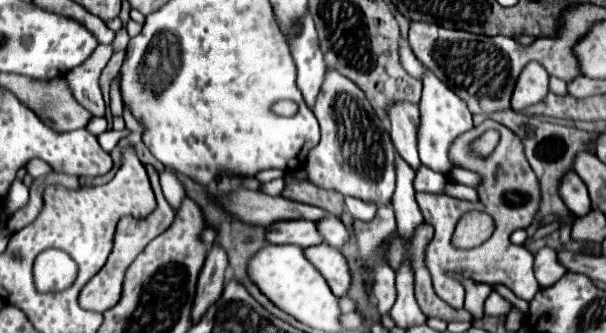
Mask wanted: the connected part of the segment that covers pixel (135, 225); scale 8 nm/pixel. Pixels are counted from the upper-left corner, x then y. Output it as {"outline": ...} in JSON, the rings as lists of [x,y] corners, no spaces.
{"outline":[[[147,166],[147,174],[149,174],[149,180],[151,180],[151,188],[155,192],[155,198],[157,198],[157,208],[145,216],[145,218],[133,218],[133,216],[123,216],[117,224],[117,232],[115,232],[115,238],[113,238],[113,250],[105,262],[105,266],[101,268],[101,272],[97,272],[97,276],[93,276],[93,280],[89,280],[89,284],[81,290],[81,296],[79,296],[79,304],[81,308],[85,310],[93,310],[93,312],[105,312],[109,308],[113,308],[113,304],[117,304],[119,296],[121,296],[121,280],[125,276],[125,270],[129,268],[131,260],[137,258],[139,252],[143,252],[143,248],[155,238],[159,236],[161,232],[165,232],[171,224],[173,224],[173,218],[175,218],[175,210],[167,204],[163,192],[161,192],[161,186],[159,186],[159,174],[153,166]]]}

